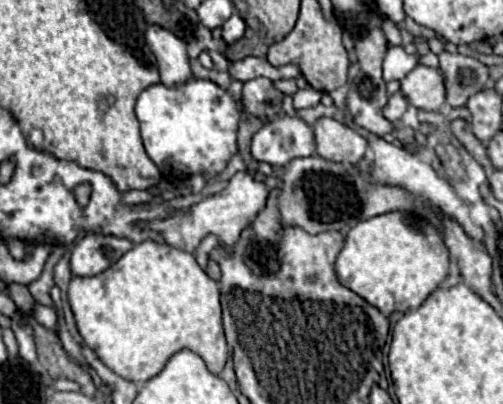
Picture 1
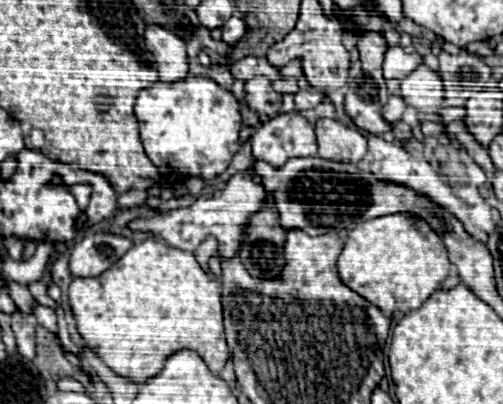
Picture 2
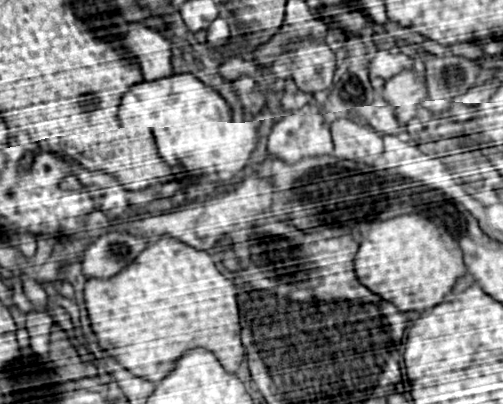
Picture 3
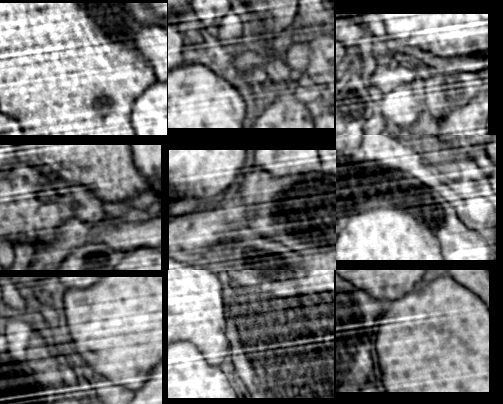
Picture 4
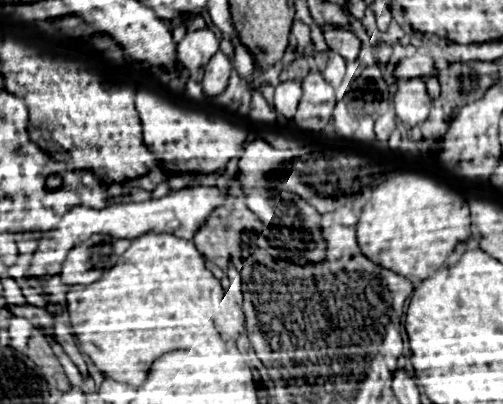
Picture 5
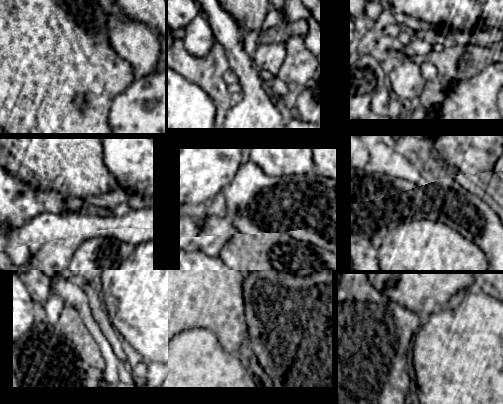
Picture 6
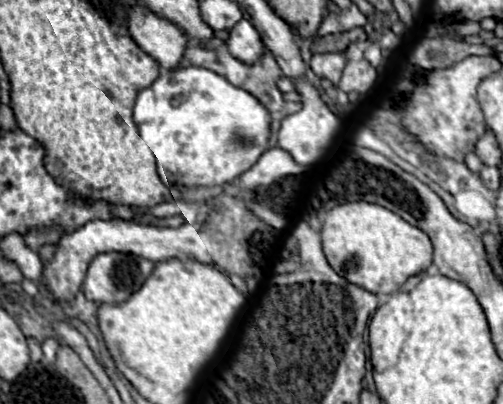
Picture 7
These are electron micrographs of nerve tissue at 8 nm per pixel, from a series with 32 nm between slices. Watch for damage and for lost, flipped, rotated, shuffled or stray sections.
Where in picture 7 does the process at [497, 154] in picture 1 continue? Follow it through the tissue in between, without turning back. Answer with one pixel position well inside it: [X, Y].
[488, 150]

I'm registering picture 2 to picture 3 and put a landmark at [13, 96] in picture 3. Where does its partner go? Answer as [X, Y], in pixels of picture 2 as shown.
[28, 95]

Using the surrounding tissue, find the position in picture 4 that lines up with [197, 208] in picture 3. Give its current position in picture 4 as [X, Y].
[183, 224]

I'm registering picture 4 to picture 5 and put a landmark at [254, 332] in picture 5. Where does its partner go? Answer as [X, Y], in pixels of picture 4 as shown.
[238, 355]

